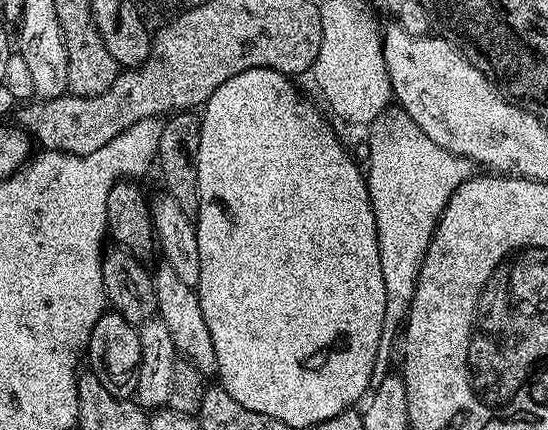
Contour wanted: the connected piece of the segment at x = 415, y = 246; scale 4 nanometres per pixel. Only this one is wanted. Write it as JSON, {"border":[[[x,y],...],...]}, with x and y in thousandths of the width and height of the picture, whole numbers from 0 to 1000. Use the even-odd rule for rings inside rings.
{"border":[[[730,247],[712,249],[679,284],[673,307],[673,400],[670,391],[670,426],[673,433],[673,467],[684,498],[688,560],[692,563],[692,609],[699,619],[699,665],[706,665],[706,730],[703,733],[703,770],[715,777],[734,760],[741,742],[746,707],[761,672],[761,640],[768,633],[768,614],[790,560],[790,537],[805,514],[808,488],[819,477],[819,465],[838,442],[838,433],[865,407],[867,391],[847,363],[834,363],[807,344],[790,344],[739,267]]]}

